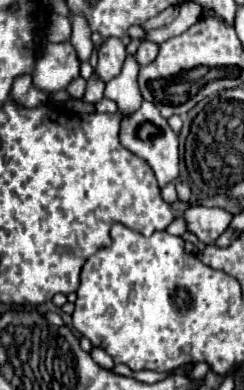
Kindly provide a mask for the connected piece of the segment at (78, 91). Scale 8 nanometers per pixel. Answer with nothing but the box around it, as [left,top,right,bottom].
[68,76,86,98]

